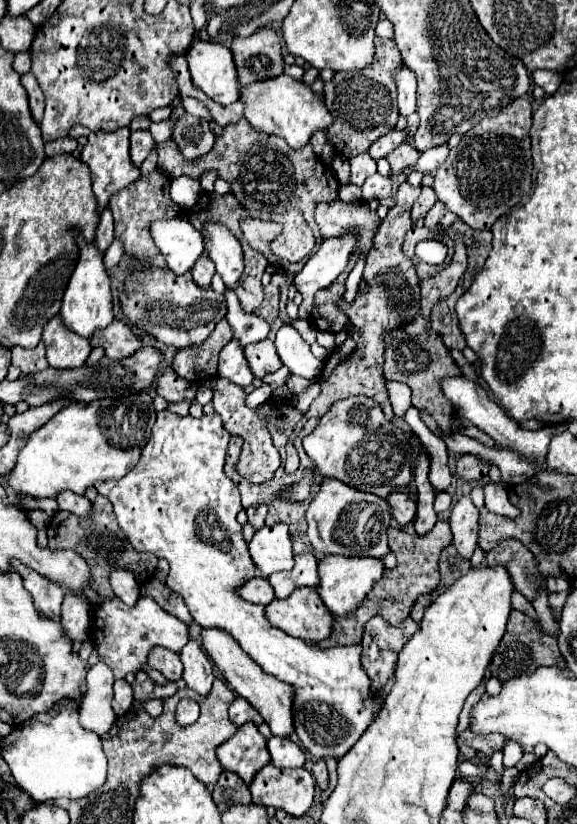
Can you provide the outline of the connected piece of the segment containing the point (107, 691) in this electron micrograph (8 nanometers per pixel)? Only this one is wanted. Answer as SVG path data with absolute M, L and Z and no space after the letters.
M104 663L92 665L88 671L88 693L80 705L80 725L96 735L110 731L116 715L112 711L114 675Z

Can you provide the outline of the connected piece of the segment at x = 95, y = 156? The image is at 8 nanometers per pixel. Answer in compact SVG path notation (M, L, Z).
M118 129L114 133L90 133L88 135L88 143L84 145L82 153L80 153L80 161L84 161L90 167L90 175L92 175L92 191L97 199L99 207L103 208L109 204L110 197L132 185L132 181L136 181L140 177L140 169L132 165L130 161L130 129Z

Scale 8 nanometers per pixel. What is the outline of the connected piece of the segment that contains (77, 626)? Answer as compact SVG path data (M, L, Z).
M66 593L62 603L62 627L66 631L66 637L72 641L86 641L90 637L92 627L92 605L84 595Z

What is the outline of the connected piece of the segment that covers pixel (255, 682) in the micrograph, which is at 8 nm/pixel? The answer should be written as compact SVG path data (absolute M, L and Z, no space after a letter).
M202 629L202 647L206 655L212 659L212 663L218 667L222 677L226 677L226 683L244 697L264 719L264 723L270 727L270 731L278 737L288 737L294 733L292 729L292 687L284 685L284 681L264 673L260 665L256 665L236 643L236 639L220 629Z

